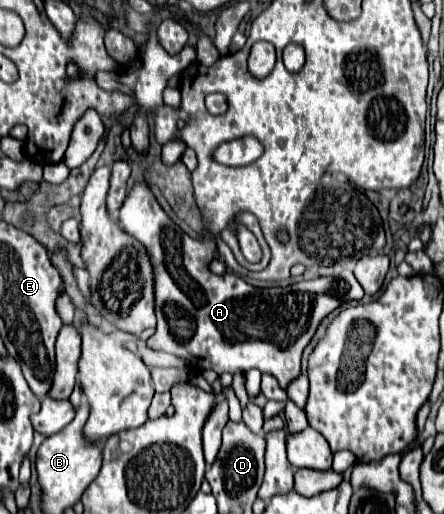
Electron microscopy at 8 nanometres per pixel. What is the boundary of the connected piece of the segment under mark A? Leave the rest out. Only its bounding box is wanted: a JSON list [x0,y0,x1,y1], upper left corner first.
[118,185,390,391]

